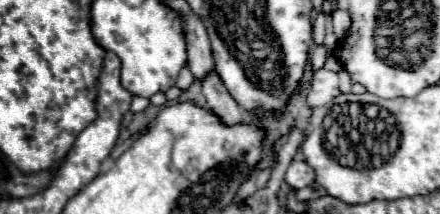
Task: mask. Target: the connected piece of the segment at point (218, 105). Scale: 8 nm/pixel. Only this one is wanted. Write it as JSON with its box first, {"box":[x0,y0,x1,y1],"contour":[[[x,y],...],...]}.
{"box":[201,72,253,126],"contour":[[[213,72],[209,78],[201,80],[203,94],[207,98],[207,108],[221,118],[225,126],[235,126],[235,124],[253,124],[253,116],[237,106],[237,102],[231,98],[231,94],[225,90],[221,78]]]}

